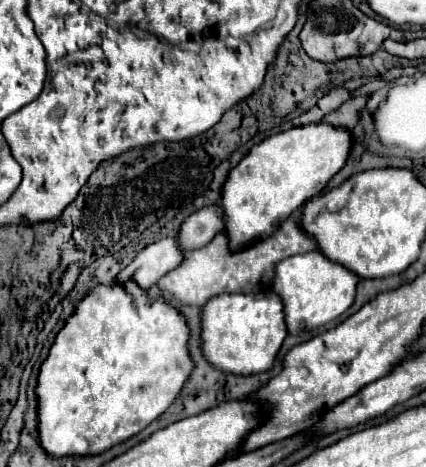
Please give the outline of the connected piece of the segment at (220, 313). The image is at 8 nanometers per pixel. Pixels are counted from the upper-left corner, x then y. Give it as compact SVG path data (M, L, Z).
M260 291L252 295L216 295L204 307L200 315L200 339L206 361L232 375L252 375L268 371L276 359L276 353L284 341L284 313L280 297L272 291Z

